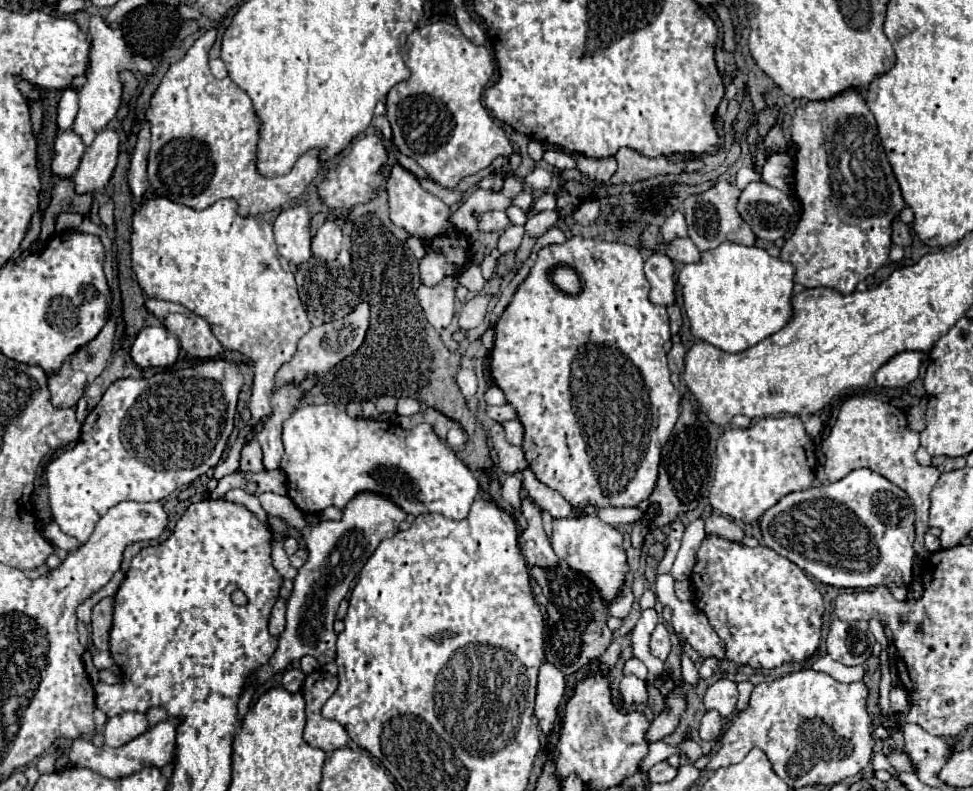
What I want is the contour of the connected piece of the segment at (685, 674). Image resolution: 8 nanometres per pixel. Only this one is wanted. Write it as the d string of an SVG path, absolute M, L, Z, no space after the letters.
M682 652L682 678L692 686L696 686L698 682L698 668L686 652Z

